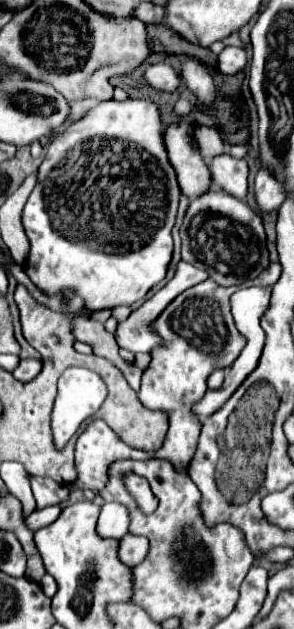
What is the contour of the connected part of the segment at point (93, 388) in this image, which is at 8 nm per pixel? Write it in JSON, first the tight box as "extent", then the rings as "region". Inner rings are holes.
{"extent":[51,368,107,450],"region":[[[67,368],[59,378],[59,392],[55,398],[55,406],[51,412],[51,430],[53,430],[53,442],[57,450],[63,450],[63,446],[69,442],[69,438],[81,428],[85,420],[89,420],[99,406],[103,404],[107,396],[107,386],[101,380],[99,374],[95,374],[89,368]]]}

